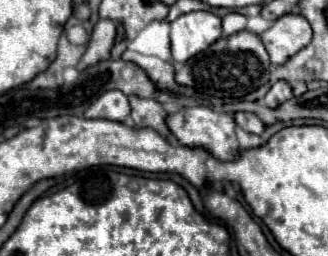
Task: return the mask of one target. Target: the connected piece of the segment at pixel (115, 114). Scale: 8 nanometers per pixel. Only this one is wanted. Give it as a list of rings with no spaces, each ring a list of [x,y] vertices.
[[[113,89],[103,93],[87,111],[85,117],[89,119],[111,119],[111,121],[125,121],[125,117],[131,113],[129,99],[123,95],[123,91]]]

